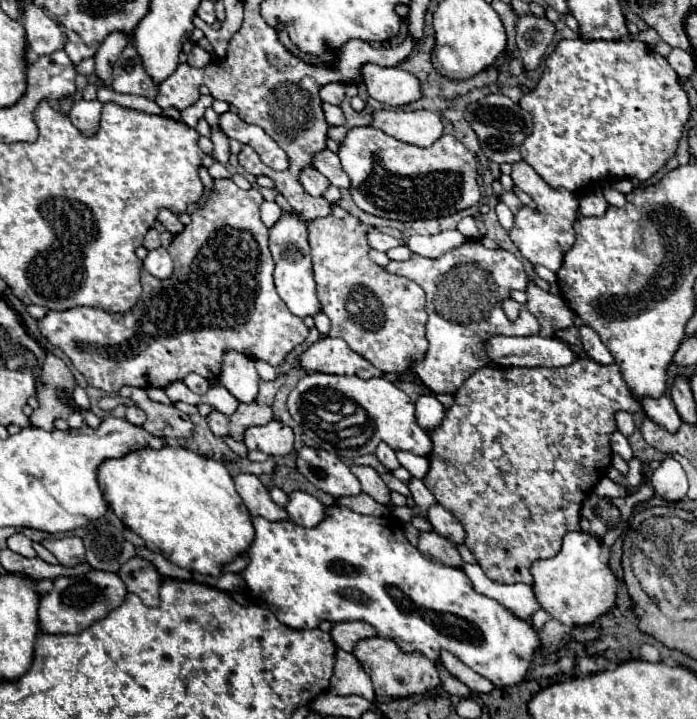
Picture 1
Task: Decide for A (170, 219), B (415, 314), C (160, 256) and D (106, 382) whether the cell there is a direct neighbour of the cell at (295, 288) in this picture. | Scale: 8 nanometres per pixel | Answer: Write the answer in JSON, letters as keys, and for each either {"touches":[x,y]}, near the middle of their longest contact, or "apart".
{"A":"apart","B":{"touches":[312,265]},"C":"apart","D":{"touches":[274,281]}}

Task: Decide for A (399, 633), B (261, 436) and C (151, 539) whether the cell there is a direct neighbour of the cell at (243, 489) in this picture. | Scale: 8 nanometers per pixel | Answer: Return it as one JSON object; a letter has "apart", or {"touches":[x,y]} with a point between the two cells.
{"A":{"touches":[269,519]},"B":"apart","C":{"touches":[241,498]}}

